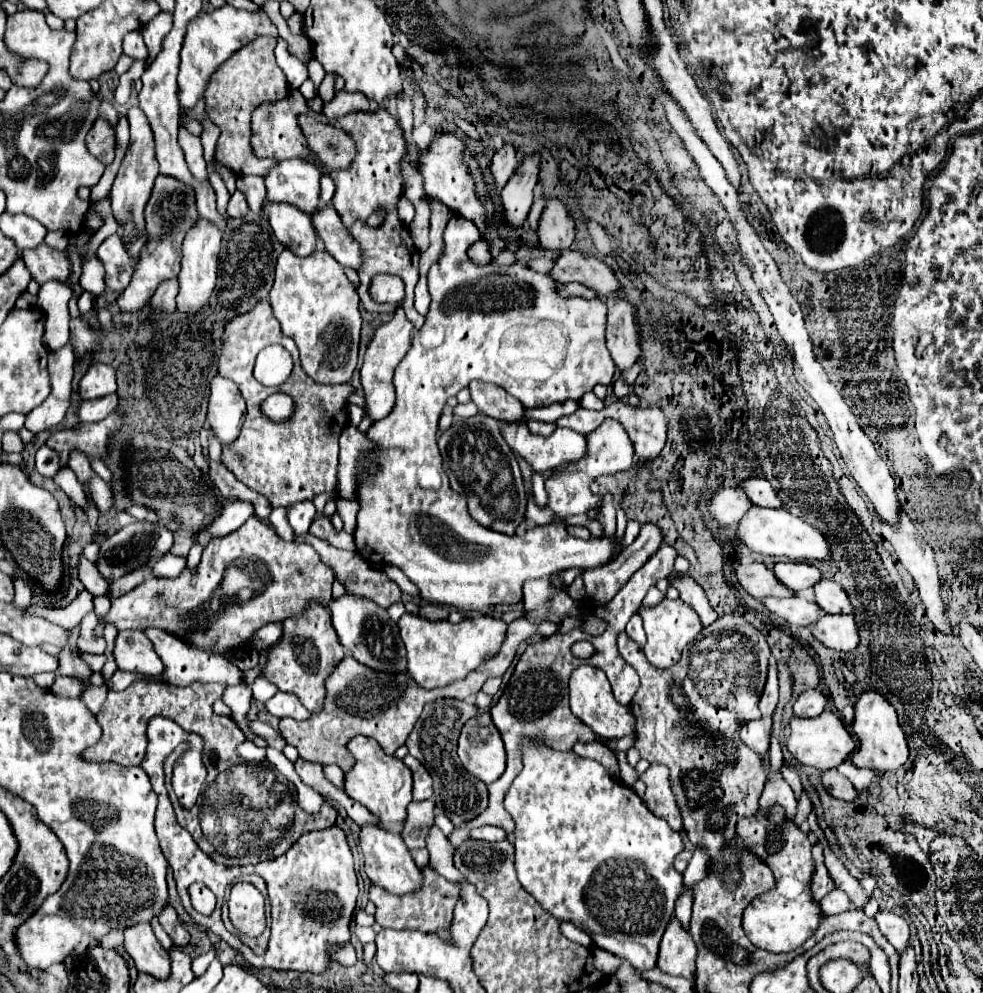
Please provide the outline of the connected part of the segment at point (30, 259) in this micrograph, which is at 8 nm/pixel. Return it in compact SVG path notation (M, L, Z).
M41 245L37 249L27 249L23 251L23 259L25 265L31 273L31 277L37 283L47 283L47 281L61 281L63 285L69 285L73 289L73 293L79 297L85 289L77 283L71 283L71 259L67 255L67 251L59 251L53 249L49 245Z

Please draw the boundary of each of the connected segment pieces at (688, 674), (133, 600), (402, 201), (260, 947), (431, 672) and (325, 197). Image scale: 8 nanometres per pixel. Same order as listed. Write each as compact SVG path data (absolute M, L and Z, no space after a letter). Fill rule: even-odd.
M723 615L705 627L701 635L683 649L681 659L671 669L655 669L643 655L643 649L631 641L625 631L617 635L617 645L621 657L641 677L641 687L631 701L631 711L636 719L634 746L649 763L669 767L673 795L691 843L695 847L705 847L709 861L713 865L721 865L723 845L735 837L735 823L741 817L755 813L767 779L761 757L741 743L739 729L743 723L759 717L757 703L767 681L767 667L771 659L769 645L765 637L741 615Z
M251 517L241 529L229 533L227 537L211 539L203 549L201 565L195 573L185 569L177 579L151 579L141 583L133 591L117 597L111 603L109 613L97 623L95 635L103 635L105 623L115 629L145 629L159 627L169 633L213 653L223 653L227 649L245 647L251 641L251 635L273 621L283 621L301 613L309 601L319 601L327 605L331 599L333 585L333 569L327 567L315 549L307 543L291 543L283 541L269 525L261 523L257 517ZM249 557L265 565L265 579L261 593L253 595L247 601L231 601L231 603L211 603L217 587L223 581L225 569L233 565L237 559Z
M402 196L398 201L398 213L401 221L408 225L415 216L415 208L409 200Z
M266 899L265 910L268 911L268 912L266 912L267 927L266 927L265 931L263 931L263 933L261 933L261 935L259 935L259 937L248 937L243 934L239 935L240 939L244 943L247 943L247 945L249 945L249 947L251 947L251 949L253 949L253 951L255 951L255 953L257 953L257 955L261 955L261 953L263 953L263 951L265 951L265 949L267 949L267 944L268 944L269 936L271 933L271 928L270 928L271 906L270 906L268 899Z
M403 615L397 625L407 649L407 671L425 689L443 687L451 681L467 677L467 673L499 653L507 633L507 623L491 615L473 615L457 625L449 621L433 623L419 615Z
M323 175L321 177L321 203L327 207L333 207L333 203L331 203L333 193L335 193L335 181L329 175Z

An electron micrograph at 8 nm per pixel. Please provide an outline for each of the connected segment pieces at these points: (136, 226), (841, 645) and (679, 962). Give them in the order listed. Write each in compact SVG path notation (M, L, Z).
M131 107L127 117L129 117L129 125L131 125L131 141L129 141L127 155L121 163L121 169L119 169L113 189L111 189L113 215L119 223L123 223L123 241L125 243L133 231L145 229L143 209L147 205L147 197L151 197L155 177L159 175L159 163L155 161L155 139L153 139L153 131L147 121L147 115L139 107Z
M823 615L811 631L829 649L853 651L859 645L859 631L853 615Z
M671 919L659 945L657 967L667 975L693 977L695 957L697 957L697 949L695 943L691 941L689 931L685 931L677 919Z

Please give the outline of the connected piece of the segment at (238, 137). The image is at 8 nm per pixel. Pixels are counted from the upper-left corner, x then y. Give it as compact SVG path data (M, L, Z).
M257 37L231 59L227 59L217 73L213 73L211 83L207 87L207 117L221 129L221 137L217 141L217 161L235 171L237 175L259 175L265 177L271 167L279 165L277 159L271 157L255 157L251 149L251 113L257 105L265 101L277 101L287 97L289 83L285 73L275 63L275 37Z

